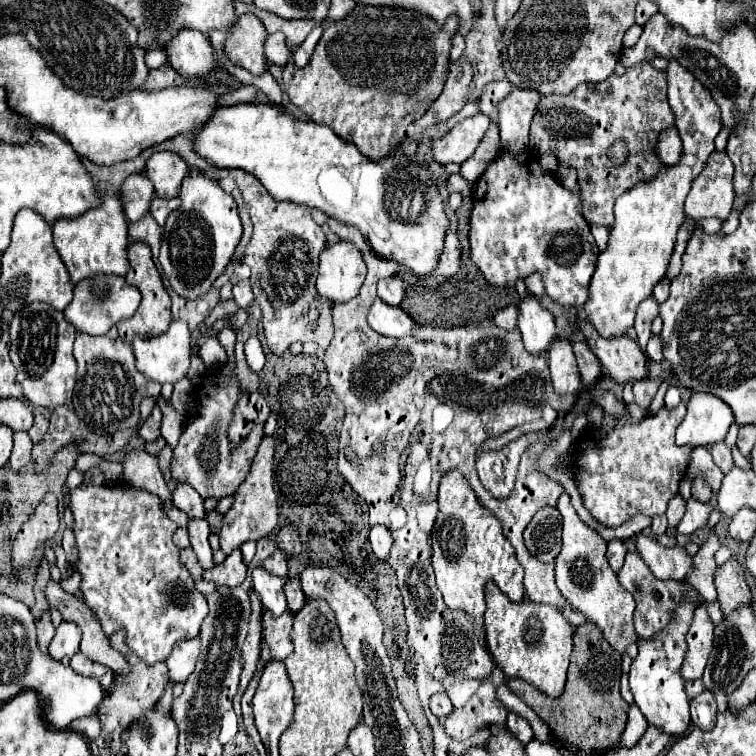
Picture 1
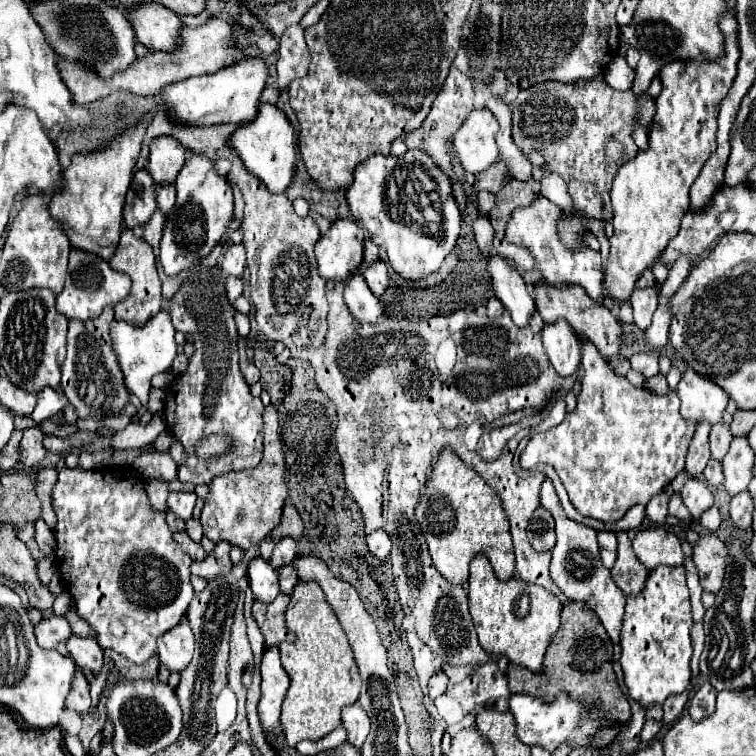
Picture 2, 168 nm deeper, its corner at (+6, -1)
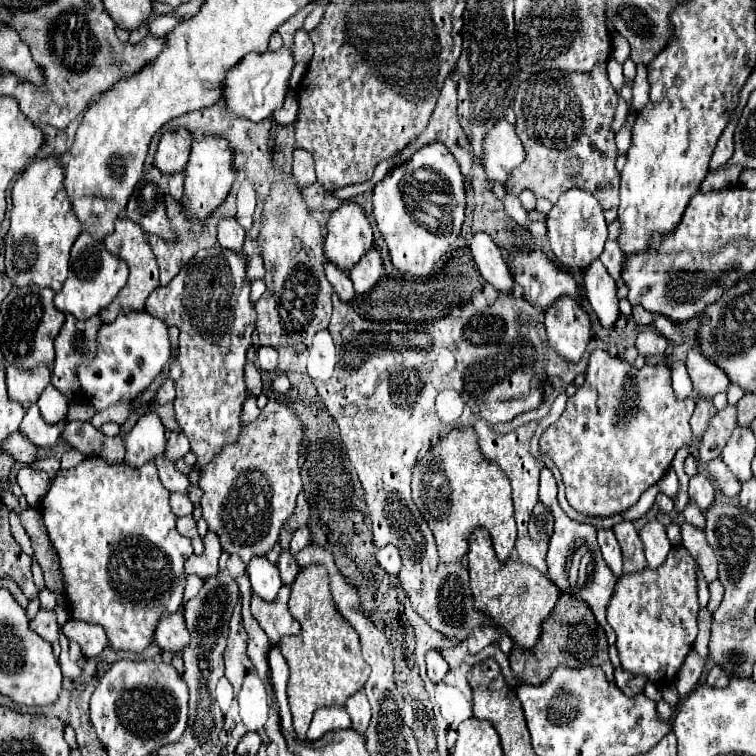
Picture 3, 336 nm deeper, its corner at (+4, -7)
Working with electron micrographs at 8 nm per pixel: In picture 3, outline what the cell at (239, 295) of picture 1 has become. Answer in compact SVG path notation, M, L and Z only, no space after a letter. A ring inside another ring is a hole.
M236 218L222 220L218 224L218 242L224 250L232 250L232 252L242 252L244 250L246 232L238 226Z

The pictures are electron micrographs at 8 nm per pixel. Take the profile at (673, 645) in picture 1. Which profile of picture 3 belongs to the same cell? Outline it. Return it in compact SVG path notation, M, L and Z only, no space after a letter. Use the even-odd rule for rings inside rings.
M682 546L672 548L672 554L656 570L646 568L640 574L620 576L608 606L608 624L616 632L622 668L658 686L674 682L688 650L694 646L698 610L696 560Z

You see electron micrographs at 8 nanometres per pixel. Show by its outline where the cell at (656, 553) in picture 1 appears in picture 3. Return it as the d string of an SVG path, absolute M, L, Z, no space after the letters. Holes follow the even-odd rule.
M650 520L642 530L640 530L640 540L644 544L644 554L648 568L658 568L664 564L668 552L672 550L672 544L666 536L666 528L658 520Z

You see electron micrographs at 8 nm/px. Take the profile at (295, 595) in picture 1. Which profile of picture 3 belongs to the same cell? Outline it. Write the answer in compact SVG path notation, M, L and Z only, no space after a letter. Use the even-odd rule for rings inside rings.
M288 550L280 554L278 570L280 570L280 578L282 578L282 584L284 584L284 586L290 586L290 584L296 580L296 576L298 576L300 568L298 568L298 564L296 564L294 556L292 556Z

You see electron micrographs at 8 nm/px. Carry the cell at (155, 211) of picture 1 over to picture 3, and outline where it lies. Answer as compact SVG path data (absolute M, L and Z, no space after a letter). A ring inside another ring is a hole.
M176 174L176 176L170 176L170 180L168 180L168 192L176 202L182 200L182 192L184 192L184 178L182 176L184 174Z

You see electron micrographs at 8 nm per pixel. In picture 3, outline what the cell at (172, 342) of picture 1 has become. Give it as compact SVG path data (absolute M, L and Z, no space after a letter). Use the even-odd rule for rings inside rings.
M134 312L132 316L120 316L120 320L102 324L98 342L100 348L96 360L80 366L84 398L96 410L106 410L120 402L132 402L138 398L162 374L170 360L168 326L162 324L162 320L152 318L148 312Z

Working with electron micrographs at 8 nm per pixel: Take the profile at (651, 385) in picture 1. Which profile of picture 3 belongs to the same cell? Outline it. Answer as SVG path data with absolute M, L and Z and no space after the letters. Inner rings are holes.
M644 330L636 338L636 348L638 348L638 354L642 354L642 356L664 354L666 346L668 346L668 340L654 330Z

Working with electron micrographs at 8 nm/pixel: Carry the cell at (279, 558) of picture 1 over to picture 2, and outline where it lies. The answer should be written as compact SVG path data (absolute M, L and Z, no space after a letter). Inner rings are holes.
M284 538L276 544L276 548L272 552L272 558L270 558L270 566L274 570L278 570L278 566L292 564L296 554L298 554L298 542L294 538Z

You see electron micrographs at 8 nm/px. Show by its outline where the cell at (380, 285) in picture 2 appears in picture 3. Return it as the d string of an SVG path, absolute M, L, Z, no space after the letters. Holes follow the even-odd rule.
M370 250L368 254L362 256L360 264L356 264L352 272L348 272L348 276L358 294L368 294L380 282L382 272L384 272L384 262L382 262L380 252Z

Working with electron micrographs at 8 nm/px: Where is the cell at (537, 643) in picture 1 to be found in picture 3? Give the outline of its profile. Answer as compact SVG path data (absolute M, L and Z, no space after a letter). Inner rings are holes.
M478 528L476 534L472 534L468 570L474 606L482 614L486 614L500 630L504 630L508 638L514 642L514 646L530 650L538 642L542 624L552 614L554 604L560 598L560 590L550 582L550 578L540 576L536 568L528 568L526 564L512 560L508 560L508 564L500 564L494 554L492 540L488 532L484 532L482 528Z

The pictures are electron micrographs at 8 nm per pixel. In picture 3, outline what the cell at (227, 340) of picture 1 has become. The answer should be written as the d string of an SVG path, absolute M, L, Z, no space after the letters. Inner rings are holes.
M214 246L214 248L208 248L208 250L198 250L196 256L180 270L180 274L166 286L158 286L152 296L148 298L146 302L146 312L154 318L160 318L164 320L168 326L178 326L180 328L180 364L182 364L182 378L176 380L176 398L174 398L174 410L176 410L176 422L180 426L180 430L186 434L188 442L190 442L190 452L196 456L196 464L194 464L194 470L202 470L206 464L210 464L218 452L228 446L228 444L238 444L238 436L242 434L242 420L240 420L240 414L242 414L242 404L244 400L248 398L248 392L246 392L246 386L244 386L244 360L246 360L246 350L248 346L252 344L252 334L254 334L254 326L256 326L256 312L254 312L254 306L250 302L250 282L246 278L246 256L236 256L236 252L222 252L220 246Z

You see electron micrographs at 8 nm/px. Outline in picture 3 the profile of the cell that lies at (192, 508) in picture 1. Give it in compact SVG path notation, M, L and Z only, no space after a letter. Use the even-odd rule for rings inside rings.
M156 414L142 416L134 428L124 436L126 444L126 464L132 468L142 468L154 462L166 448L164 426Z

